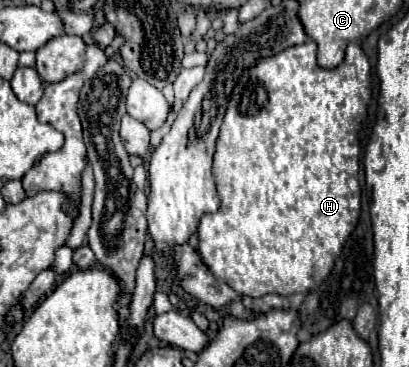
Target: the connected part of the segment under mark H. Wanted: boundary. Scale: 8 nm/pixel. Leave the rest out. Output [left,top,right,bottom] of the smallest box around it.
[197,41,371,297]

